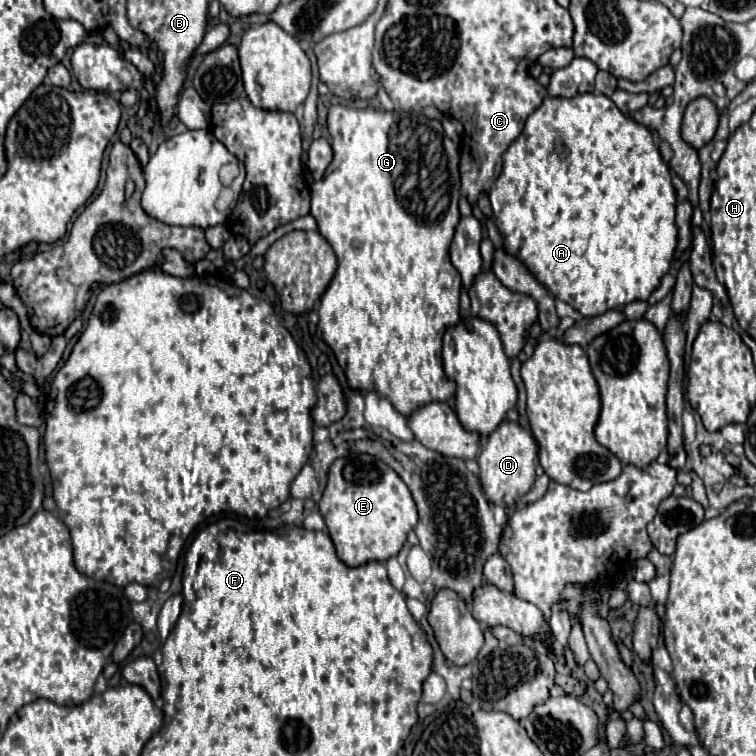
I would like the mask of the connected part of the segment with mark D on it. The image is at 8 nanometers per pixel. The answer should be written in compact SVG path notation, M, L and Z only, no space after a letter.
M503 421L487 439L479 455L481 485L487 495L497 505L513 505L521 495L525 495L535 481L535 463L539 457L539 445L533 433L519 421Z

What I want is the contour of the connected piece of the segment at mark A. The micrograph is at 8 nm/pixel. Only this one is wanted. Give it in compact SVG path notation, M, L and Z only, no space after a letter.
M583 93L583 95L575 95L571 99L545 97L541 107L537 107L537 111L533 111L527 119L529 121L525 121L523 133L505 151L501 175L497 177L495 185L491 187L491 193L489 193L493 211L495 211L497 229L501 225L505 251L515 255L539 279L541 285L545 285L557 299L561 299L567 305L571 305L573 309L577 309L583 317L597 317L605 311L621 309L633 301L647 301L649 295L661 285L663 275L669 273L673 257L675 257L675 249L677 249L677 225L675 225L677 193L675 193L675 187L671 181L669 165L663 161L659 147L655 145L651 133L643 125L635 123L633 119L627 119L617 109L617 105L601 93L599 95Z

